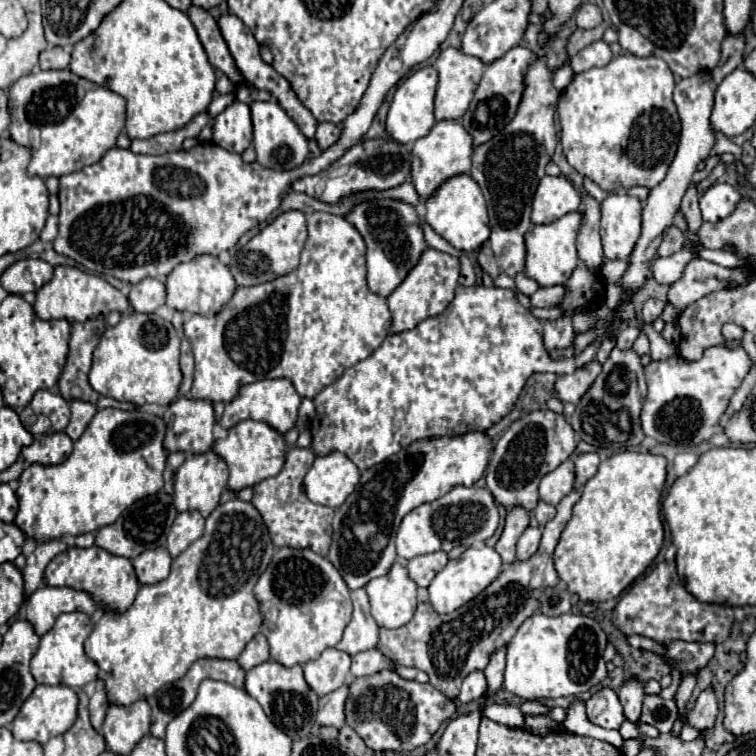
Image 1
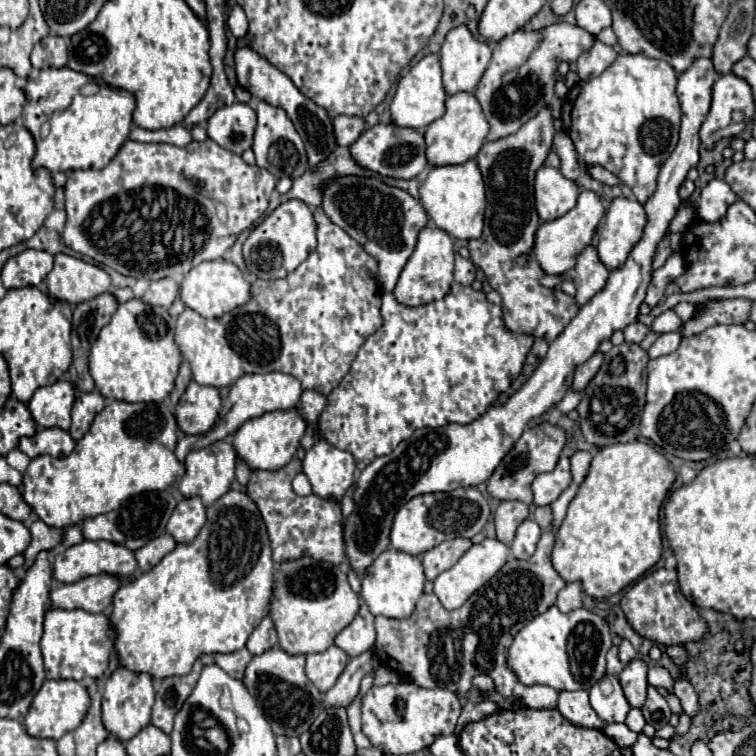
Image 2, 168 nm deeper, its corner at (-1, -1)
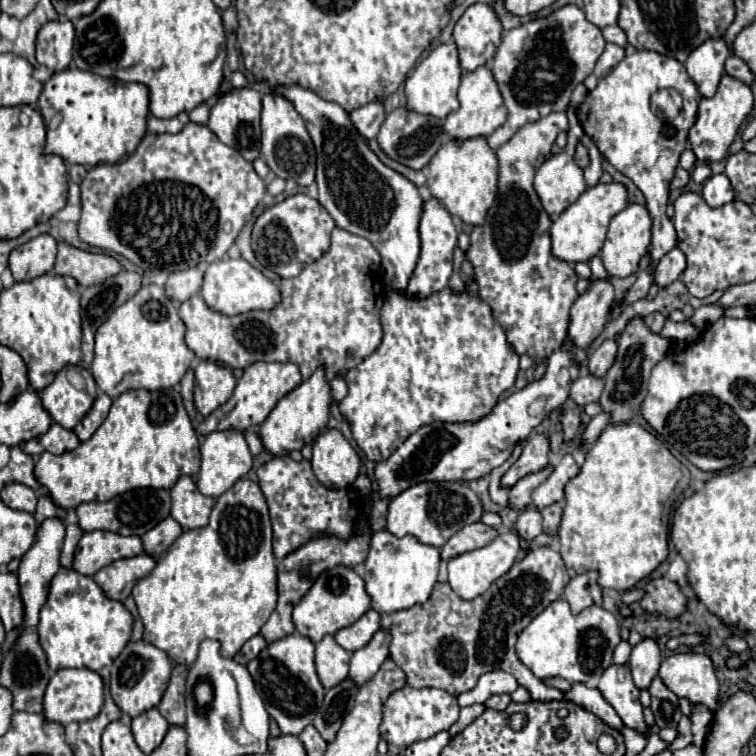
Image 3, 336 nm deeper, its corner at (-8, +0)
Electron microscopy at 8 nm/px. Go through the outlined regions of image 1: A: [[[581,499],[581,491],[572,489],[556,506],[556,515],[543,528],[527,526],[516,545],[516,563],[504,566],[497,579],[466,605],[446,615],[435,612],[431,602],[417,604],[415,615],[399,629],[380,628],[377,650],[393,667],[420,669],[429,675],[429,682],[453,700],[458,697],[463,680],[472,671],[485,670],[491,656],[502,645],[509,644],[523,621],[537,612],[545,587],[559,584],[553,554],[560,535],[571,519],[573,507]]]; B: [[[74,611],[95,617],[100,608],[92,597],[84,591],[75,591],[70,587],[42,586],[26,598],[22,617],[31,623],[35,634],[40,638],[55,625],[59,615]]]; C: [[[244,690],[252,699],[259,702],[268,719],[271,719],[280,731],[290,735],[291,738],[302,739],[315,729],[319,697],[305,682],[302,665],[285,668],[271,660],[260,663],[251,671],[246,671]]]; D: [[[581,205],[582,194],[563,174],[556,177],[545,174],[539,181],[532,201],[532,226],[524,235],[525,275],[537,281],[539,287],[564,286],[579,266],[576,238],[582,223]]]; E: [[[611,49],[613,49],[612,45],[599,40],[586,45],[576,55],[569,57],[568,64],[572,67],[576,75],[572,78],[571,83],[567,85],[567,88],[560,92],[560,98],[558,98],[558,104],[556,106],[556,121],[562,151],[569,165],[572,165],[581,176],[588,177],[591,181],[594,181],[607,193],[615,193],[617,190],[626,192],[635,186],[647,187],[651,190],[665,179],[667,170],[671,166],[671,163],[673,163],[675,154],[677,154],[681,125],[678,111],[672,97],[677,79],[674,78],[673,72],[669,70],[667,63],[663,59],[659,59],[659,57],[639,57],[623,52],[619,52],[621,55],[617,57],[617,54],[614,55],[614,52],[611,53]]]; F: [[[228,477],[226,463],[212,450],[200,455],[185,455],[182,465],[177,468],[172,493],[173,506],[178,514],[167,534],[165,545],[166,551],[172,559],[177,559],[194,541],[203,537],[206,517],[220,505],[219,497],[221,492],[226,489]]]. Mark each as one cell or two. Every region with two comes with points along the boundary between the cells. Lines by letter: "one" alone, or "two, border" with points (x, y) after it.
A: two, border (542, 528), (540, 542), (534, 553), (525, 561), (516, 560)
B: one
C: one
D: two, border (579, 212), (573, 211), (564, 214), (552, 222), (532, 224)
E: two, border (613, 54), (604, 65), (592, 66), (576, 74)
F: two, border (178, 513), (184, 510), (196, 510), (205, 518)

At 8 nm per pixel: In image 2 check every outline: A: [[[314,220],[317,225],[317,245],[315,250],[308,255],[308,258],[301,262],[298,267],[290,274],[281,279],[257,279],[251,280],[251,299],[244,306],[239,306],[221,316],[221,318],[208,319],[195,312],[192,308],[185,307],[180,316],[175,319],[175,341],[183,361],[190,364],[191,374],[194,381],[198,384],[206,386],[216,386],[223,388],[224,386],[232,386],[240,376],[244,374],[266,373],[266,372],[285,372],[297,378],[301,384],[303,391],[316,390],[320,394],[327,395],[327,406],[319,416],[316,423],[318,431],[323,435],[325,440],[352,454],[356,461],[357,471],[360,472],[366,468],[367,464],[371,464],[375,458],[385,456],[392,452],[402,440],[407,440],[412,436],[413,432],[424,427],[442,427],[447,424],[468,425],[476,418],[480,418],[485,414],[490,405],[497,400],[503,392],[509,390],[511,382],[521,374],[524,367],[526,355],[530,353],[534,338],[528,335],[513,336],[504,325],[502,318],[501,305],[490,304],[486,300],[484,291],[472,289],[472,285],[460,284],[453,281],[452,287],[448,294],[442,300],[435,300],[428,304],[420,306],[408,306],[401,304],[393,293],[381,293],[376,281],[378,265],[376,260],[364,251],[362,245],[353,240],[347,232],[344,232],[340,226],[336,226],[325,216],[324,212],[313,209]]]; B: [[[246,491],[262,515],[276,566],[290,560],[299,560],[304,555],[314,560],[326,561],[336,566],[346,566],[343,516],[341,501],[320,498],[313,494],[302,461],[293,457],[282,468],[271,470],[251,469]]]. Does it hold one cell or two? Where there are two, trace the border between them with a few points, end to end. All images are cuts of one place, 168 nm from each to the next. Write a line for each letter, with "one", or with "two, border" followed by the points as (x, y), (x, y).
A: two, border (381, 293), (379, 306), (381, 324), (361, 344), (345, 374), (326, 394)
B: two, border (302, 471), (291, 481), (291, 487), (299, 495), (312, 494)

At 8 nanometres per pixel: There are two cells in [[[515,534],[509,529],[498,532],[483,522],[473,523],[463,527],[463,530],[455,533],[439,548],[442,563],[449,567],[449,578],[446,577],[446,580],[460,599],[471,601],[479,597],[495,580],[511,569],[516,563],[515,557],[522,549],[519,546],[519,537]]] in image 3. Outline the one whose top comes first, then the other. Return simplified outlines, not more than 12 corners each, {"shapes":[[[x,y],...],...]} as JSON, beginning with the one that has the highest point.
{"shapes":[[[466,525],[439,548],[442,563],[485,547],[498,531]],[[503,529],[447,562],[446,580],[471,601],[511,569],[522,549]]]}

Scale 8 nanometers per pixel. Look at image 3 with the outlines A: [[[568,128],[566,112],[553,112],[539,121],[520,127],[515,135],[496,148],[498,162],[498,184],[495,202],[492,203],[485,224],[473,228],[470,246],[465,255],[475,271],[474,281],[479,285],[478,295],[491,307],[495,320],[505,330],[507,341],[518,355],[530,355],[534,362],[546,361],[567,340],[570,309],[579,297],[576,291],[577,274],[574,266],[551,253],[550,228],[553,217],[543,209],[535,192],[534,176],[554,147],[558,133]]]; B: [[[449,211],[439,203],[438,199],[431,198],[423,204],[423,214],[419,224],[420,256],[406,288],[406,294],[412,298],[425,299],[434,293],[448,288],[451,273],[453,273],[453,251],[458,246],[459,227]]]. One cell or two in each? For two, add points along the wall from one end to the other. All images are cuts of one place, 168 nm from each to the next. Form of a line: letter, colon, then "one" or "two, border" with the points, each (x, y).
A: one
B: one

